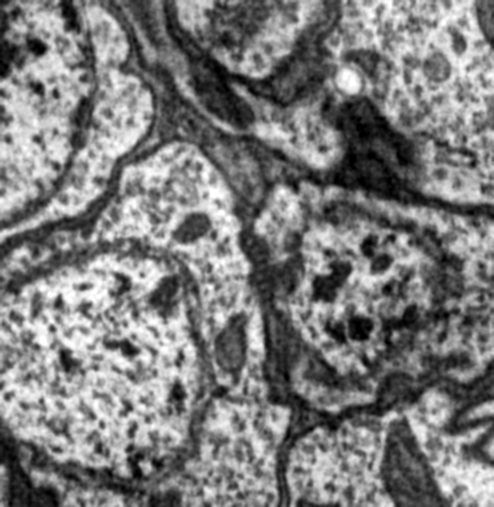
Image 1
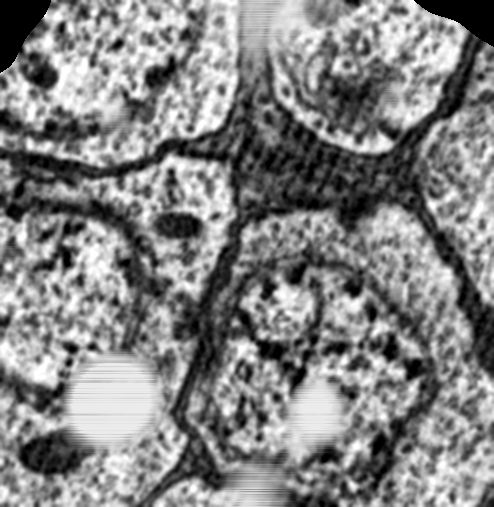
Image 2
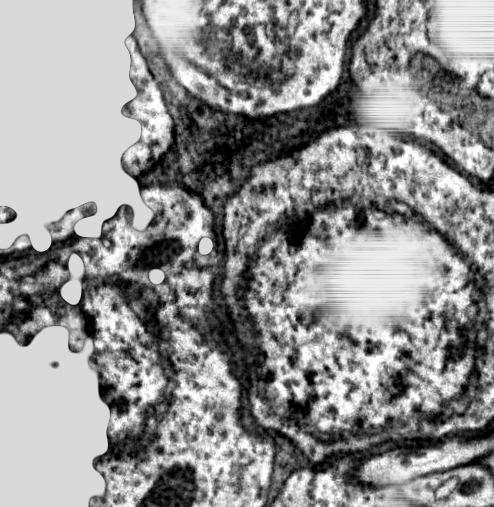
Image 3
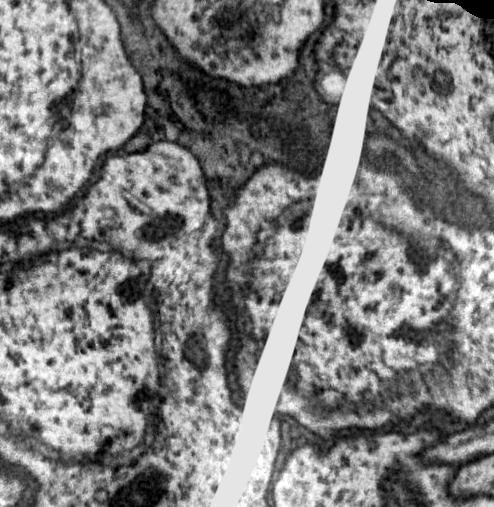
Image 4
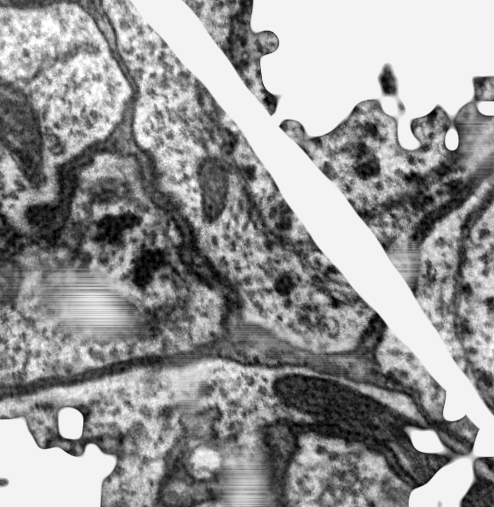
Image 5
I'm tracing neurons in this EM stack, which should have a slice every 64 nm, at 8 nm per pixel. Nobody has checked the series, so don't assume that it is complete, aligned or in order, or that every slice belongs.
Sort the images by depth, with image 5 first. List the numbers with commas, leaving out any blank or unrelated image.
5, 1, 4, 2, 3

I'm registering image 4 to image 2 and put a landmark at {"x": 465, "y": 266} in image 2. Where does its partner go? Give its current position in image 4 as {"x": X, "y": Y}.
{"x": 449, "y": 152}

